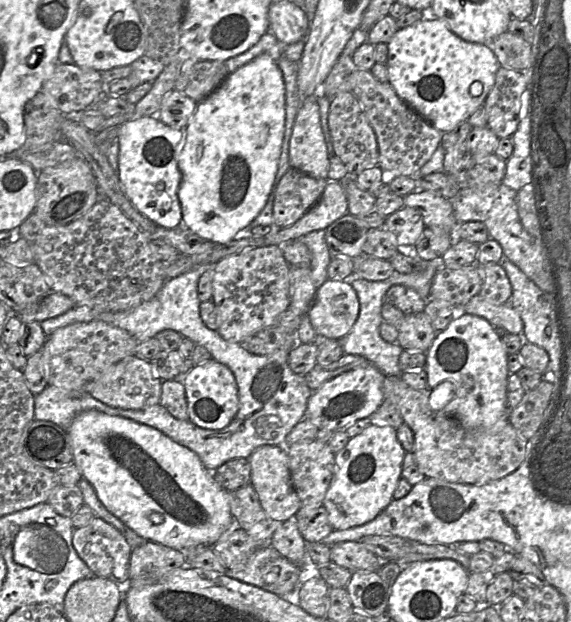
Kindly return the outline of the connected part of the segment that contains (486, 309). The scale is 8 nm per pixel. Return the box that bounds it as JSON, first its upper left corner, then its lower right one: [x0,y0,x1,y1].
[461,294,523,335]

